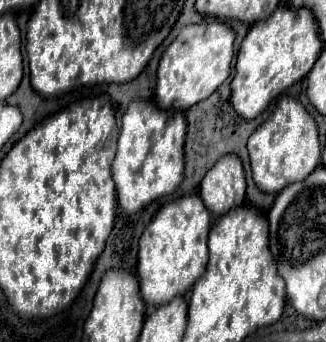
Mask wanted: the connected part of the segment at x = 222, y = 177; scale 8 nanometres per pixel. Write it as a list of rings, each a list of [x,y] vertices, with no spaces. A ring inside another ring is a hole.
[[[233,154],[223,156],[203,178],[199,196],[213,216],[223,216],[245,200],[245,174],[241,160]]]

